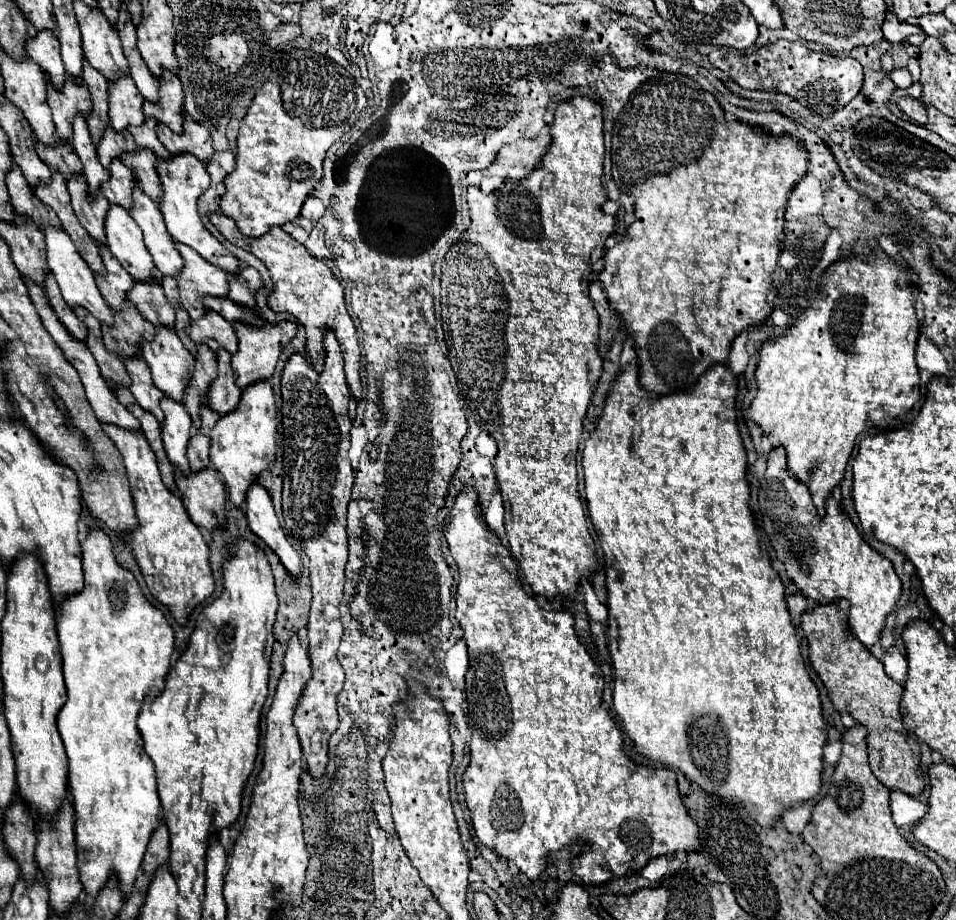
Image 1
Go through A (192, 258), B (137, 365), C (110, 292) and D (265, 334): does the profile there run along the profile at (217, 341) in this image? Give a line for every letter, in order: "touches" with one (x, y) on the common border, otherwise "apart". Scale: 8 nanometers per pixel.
A: touches (201, 316)
B: apart
C: apart
D: touches (236, 338)

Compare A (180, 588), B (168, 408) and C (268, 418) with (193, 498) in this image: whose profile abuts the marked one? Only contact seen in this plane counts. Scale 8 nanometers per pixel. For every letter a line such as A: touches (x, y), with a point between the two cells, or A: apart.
A: touches (188, 513)
B: touches (181, 470)
C: touches (220, 477)

